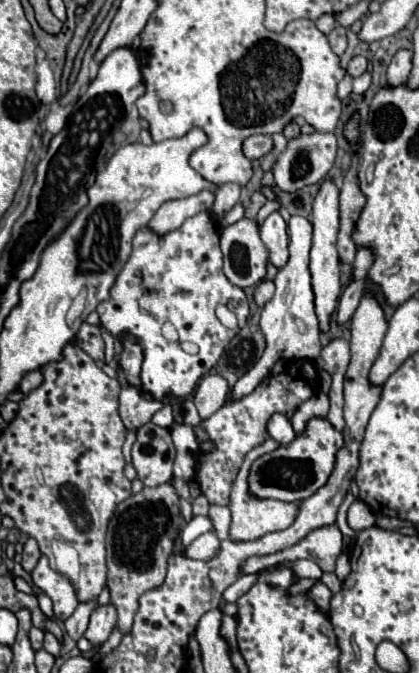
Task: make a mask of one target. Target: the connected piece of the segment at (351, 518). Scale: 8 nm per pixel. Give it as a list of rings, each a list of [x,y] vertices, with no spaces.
[[[356,499],[348,509],[348,525],[354,531],[362,531],[368,527],[374,527],[374,513],[368,509],[368,505],[360,499]]]

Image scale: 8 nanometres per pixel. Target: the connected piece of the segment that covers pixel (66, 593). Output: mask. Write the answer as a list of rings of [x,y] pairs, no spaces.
[[[40,557],[38,565],[32,571],[32,581],[36,587],[40,587],[54,603],[54,615],[58,619],[68,619],[72,615],[72,611],[78,605],[78,597],[76,591],[72,587],[72,583],[58,571],[52,571],[48,565],[48,557]]]

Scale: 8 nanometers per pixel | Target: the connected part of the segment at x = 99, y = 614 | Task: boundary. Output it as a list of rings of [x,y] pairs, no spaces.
[[[112,603],[102,605],[90,615],[90,625],[88,625],[84,637],[92,645],[102,645],[108,639],[114,625],[116,625],[116,607]]]

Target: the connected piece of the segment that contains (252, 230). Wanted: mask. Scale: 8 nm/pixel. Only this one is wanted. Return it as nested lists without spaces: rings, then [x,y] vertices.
[[[252,219],[222,229],[220,247],[224,253],[224,273],[236,287],[252,287],[266,275],[268,249],[260,239],[260,225]]]

